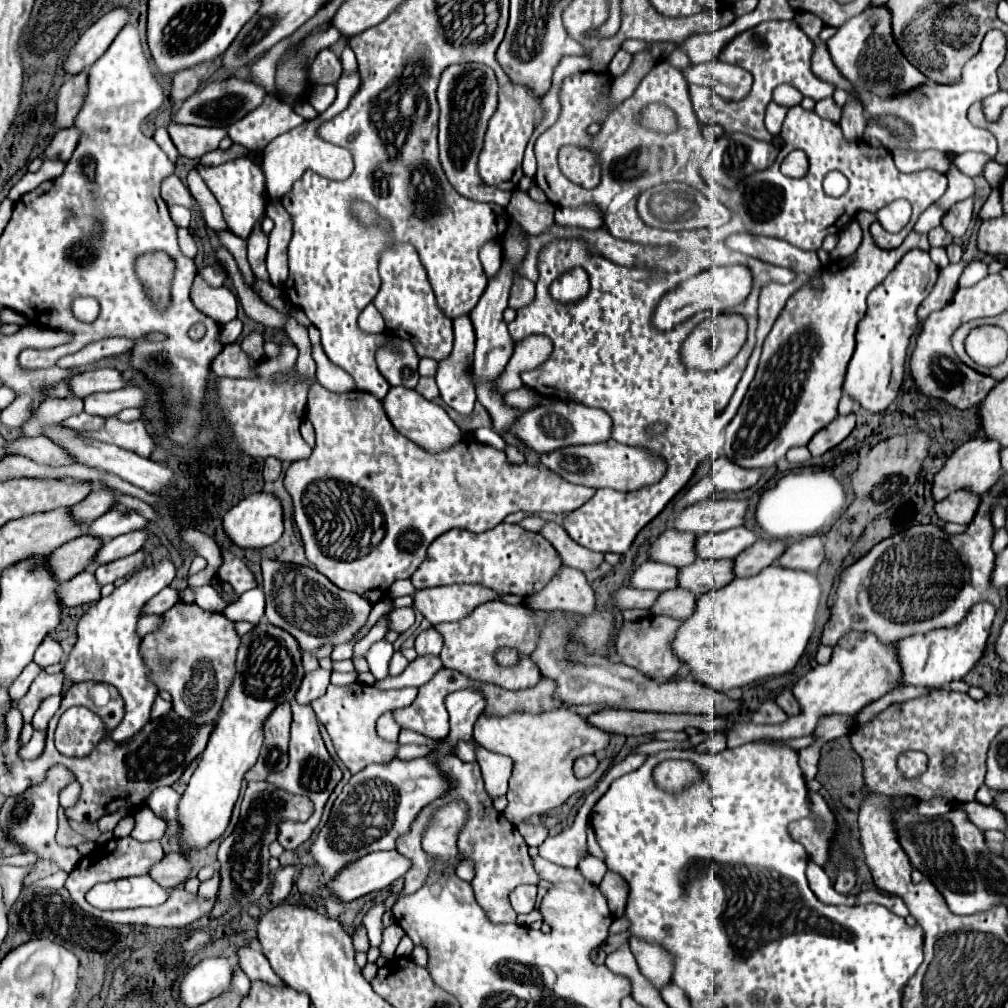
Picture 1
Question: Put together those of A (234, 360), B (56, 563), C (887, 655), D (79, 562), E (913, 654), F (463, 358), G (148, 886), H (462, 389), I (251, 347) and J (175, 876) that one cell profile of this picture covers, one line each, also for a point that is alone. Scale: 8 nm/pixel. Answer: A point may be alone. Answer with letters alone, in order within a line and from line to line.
A
B D
C
E
F H
G
I
J

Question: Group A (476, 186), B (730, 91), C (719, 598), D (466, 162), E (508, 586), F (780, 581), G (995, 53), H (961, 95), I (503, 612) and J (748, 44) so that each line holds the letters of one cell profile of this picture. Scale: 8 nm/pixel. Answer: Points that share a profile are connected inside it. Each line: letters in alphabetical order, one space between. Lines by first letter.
A D
B
C F
E
G H
I
J

